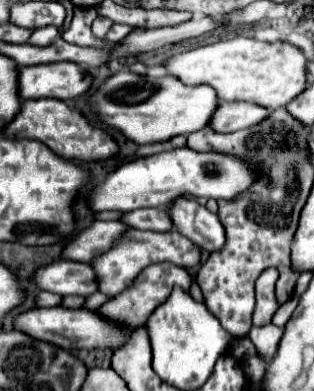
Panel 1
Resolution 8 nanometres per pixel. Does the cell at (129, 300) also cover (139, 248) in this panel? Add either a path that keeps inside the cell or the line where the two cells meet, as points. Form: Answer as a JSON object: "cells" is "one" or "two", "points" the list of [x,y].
{"cells":"two","points":[[113,298],[117,294],[120,295],[120,293],[131,289],[135,285],[136,279],[150,265],[168,262],[181,268],[189,269]]}

